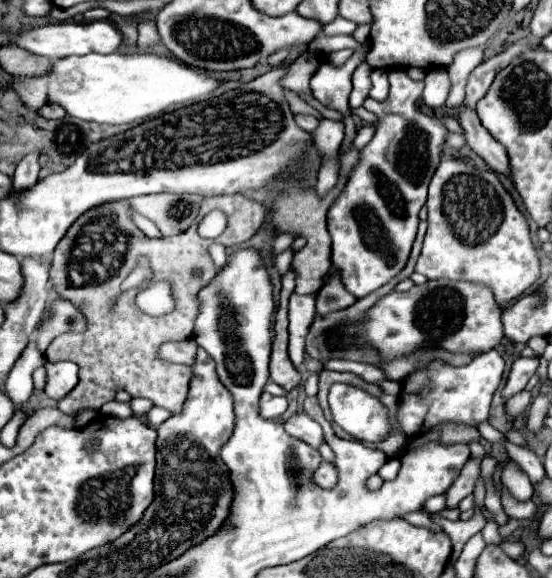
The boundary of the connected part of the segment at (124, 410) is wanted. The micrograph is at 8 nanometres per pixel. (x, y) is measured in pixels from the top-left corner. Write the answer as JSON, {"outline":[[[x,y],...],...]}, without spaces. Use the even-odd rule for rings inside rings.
{"outline":[[[108,402],[100,408],[100,412],[110,414],[110,416],[118,416],[118,418],[130,418],[132,416],[130,402]]]}

